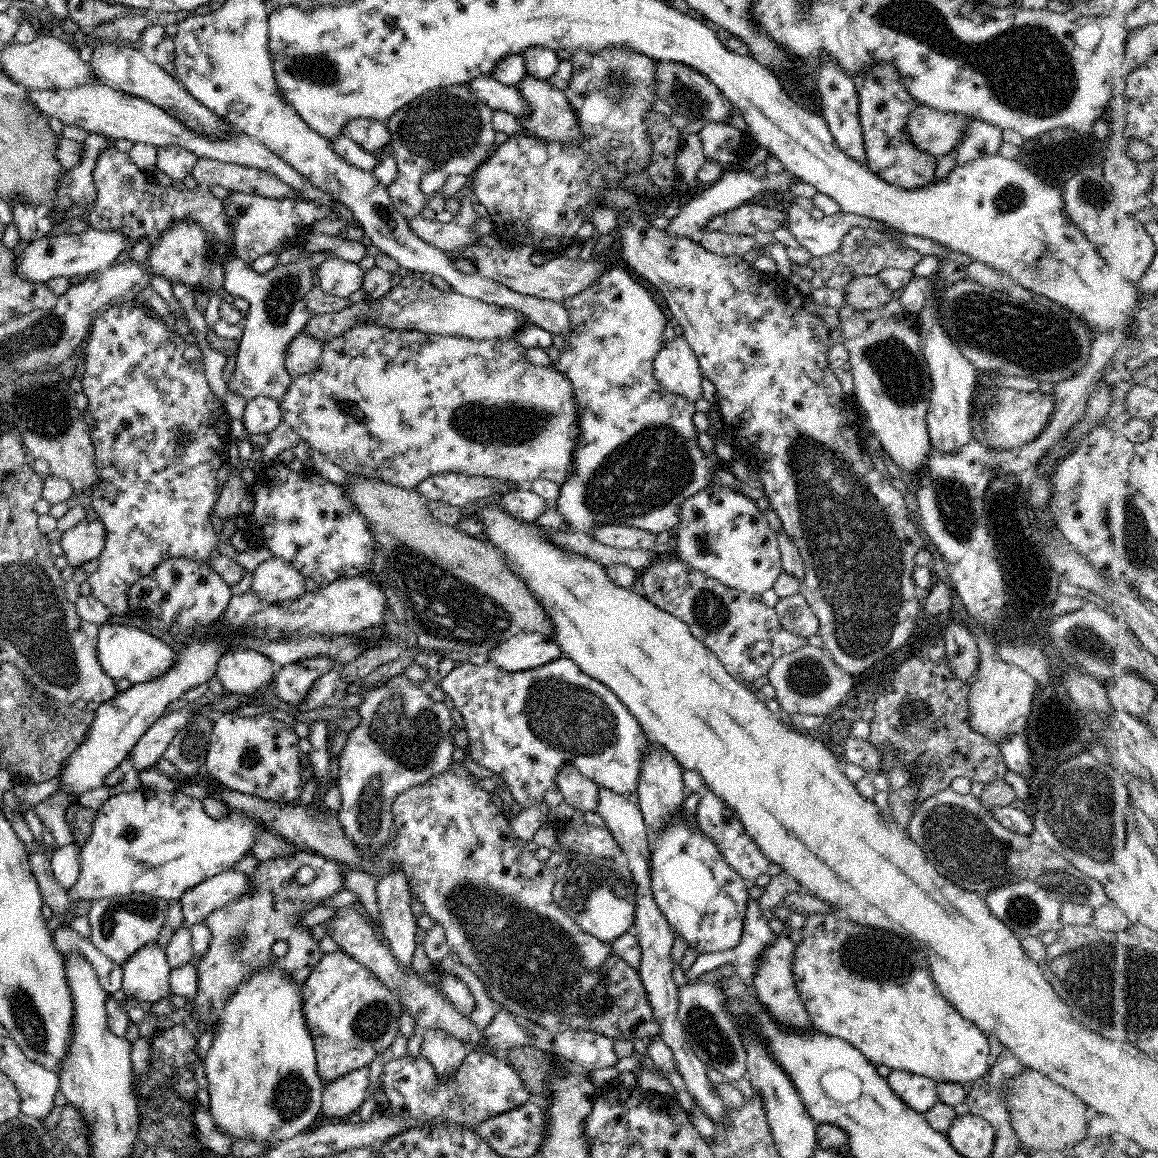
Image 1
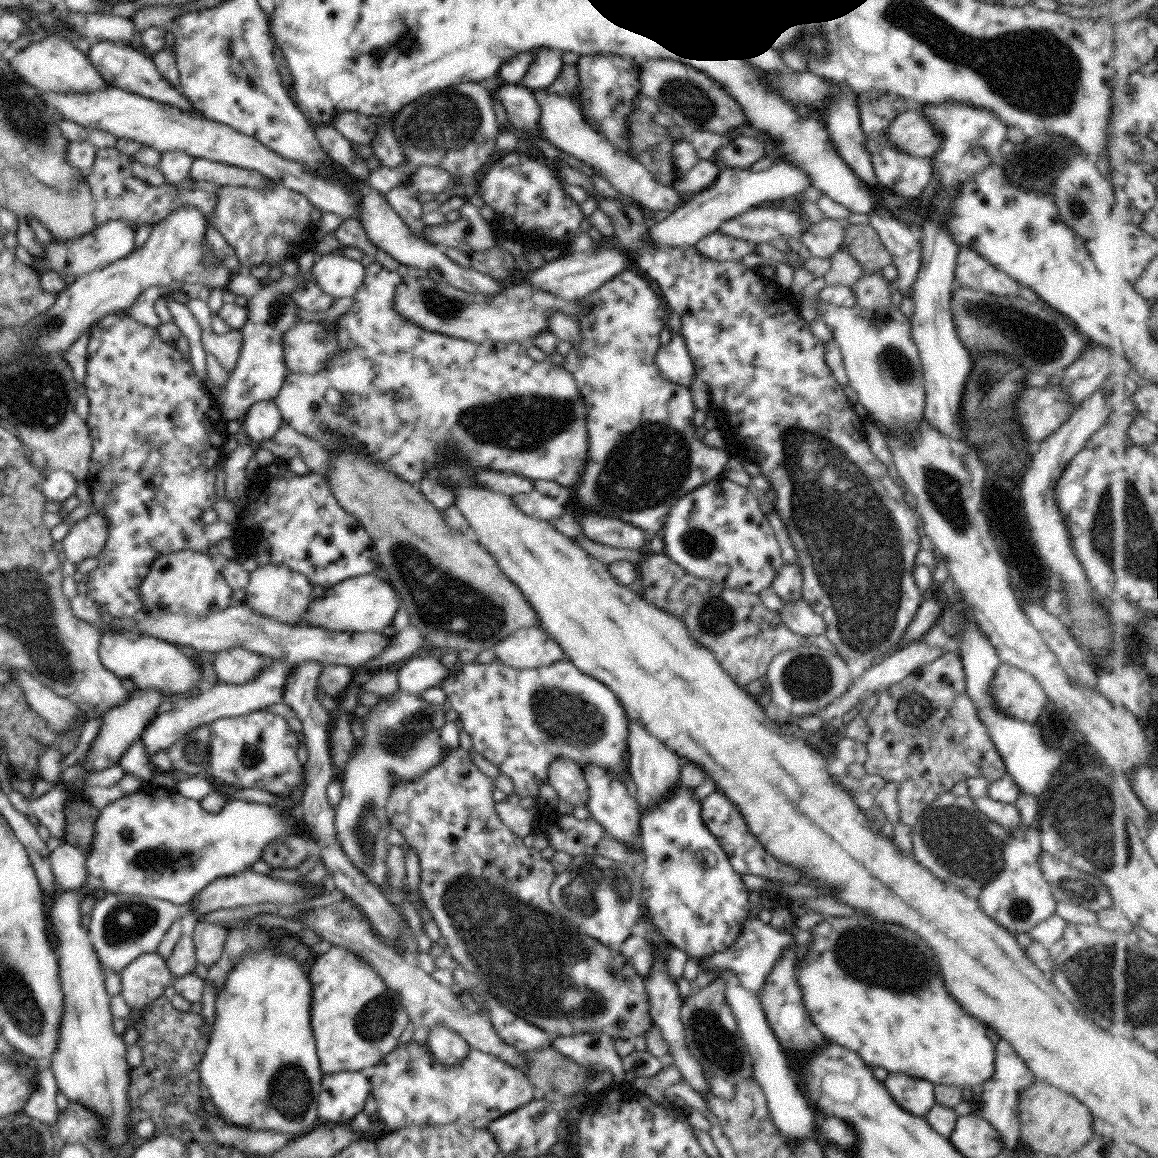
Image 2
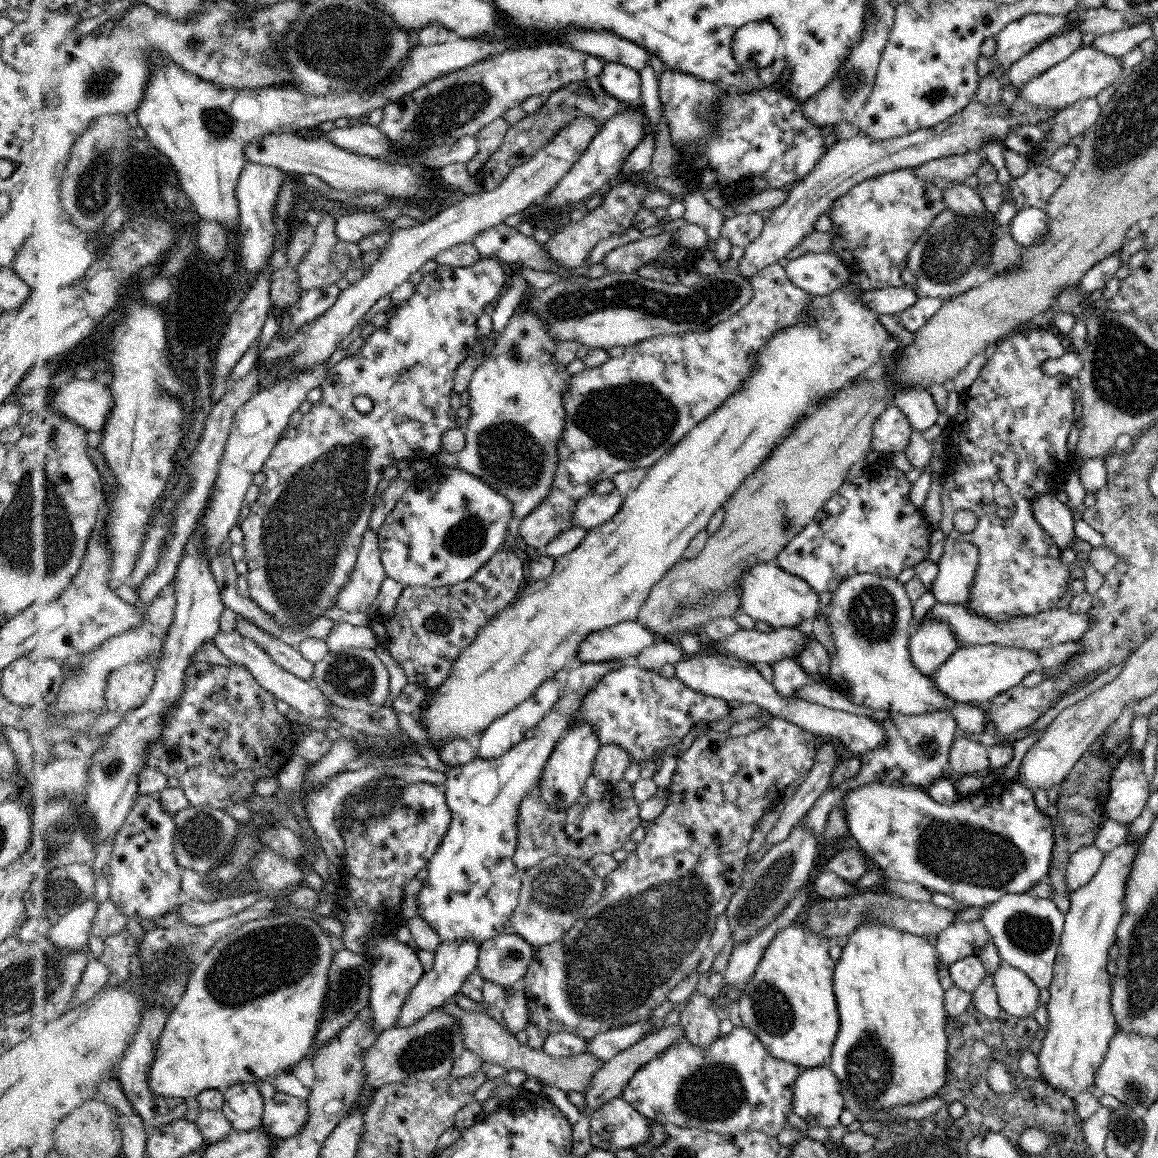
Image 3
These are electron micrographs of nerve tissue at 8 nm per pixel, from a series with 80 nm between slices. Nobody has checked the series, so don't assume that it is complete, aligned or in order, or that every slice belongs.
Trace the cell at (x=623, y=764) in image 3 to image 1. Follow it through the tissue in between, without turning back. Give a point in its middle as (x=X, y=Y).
(x=577, y=793)

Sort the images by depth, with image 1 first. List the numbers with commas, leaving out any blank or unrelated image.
1, 2, 3

